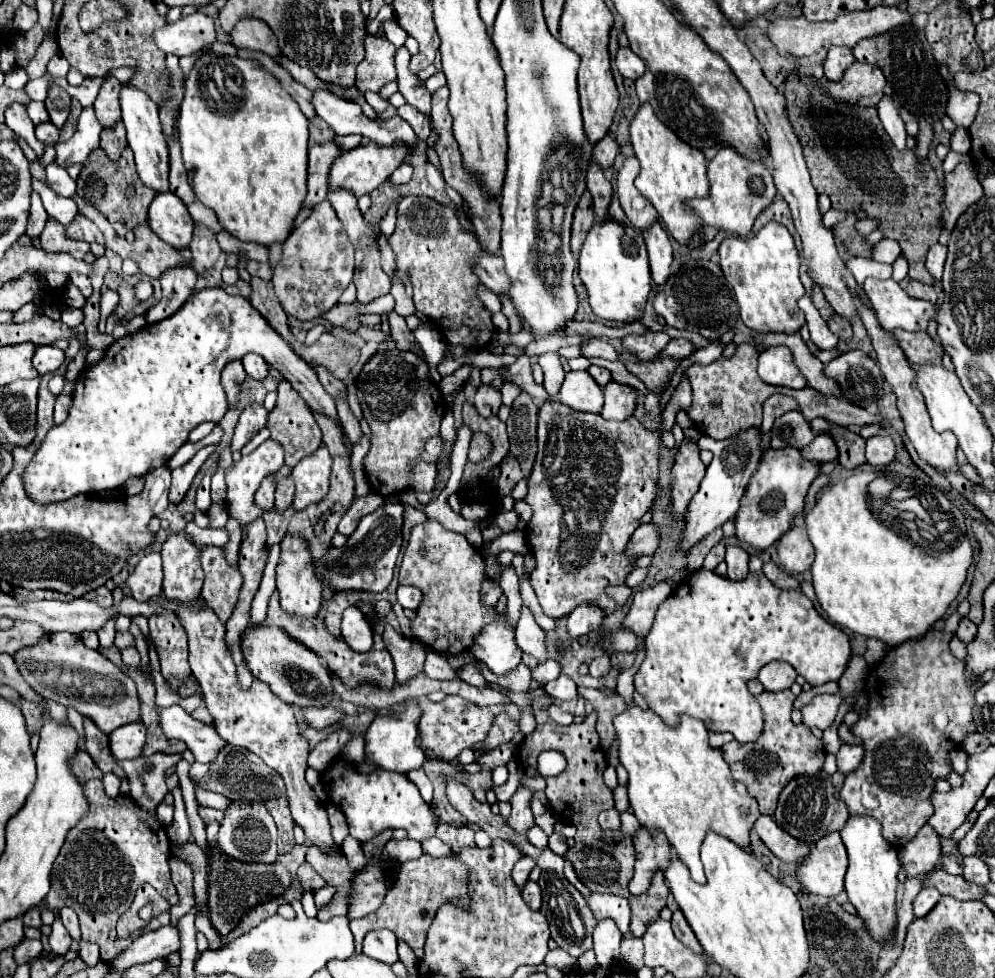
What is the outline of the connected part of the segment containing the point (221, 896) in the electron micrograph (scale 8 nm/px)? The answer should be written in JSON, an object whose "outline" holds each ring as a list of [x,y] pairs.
{"outline":[[[212,849],[208,863],[210,863],[210,867],[208,867],[208,873],[210,873],[208,905],[210,905],[212,925],[216,927],[216,931],[220,935],[228,935],[236,927],[242,913],[246,913],[250,907],[282,895],[286,891],[286,887],[290,885],[290,873],[282,863],[248,865],[248,863],[240,863],[240,861],[224,857],[218,849]]]}

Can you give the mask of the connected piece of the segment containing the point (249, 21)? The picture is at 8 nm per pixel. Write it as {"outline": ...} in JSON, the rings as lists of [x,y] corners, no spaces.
{"outline":[[[242,17],[236,27],[230,33],[230,41],[240,47],[240,49],[254,49],[254,51],[262,51],[270,57],[280,55],[278,49],[278,41],[272,33],[272,29],[268,29],[268,25],[260,19],[254,17]]]}

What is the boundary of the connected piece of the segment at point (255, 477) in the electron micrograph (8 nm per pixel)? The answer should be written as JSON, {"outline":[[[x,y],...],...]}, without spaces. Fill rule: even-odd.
{"outline":[[[268,439],[254,453],[242,457],[240,463],[234,463],[232,471],[228,471],[226,505],[228,513],[236,517],[242,523],[242,527],[264,513],[254,505],[254,491],[258,489],[260,479],[272,473],[274,469],[280,469],[282,465],[284,465],[282,447],[276,441]]]}

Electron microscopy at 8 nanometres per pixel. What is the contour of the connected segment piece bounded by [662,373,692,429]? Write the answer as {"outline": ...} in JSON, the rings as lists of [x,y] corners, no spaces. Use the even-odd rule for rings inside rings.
{"outline":[[[682,373],[678,385],[674,387],[666,407],[664,407],[664,415],[662,415],[662,429],[672,429],[676,413],[680,410],[690,409],[692,405],[692,393],[690,393],[690,385],[688,385],[688,377],[686,373]]]}

